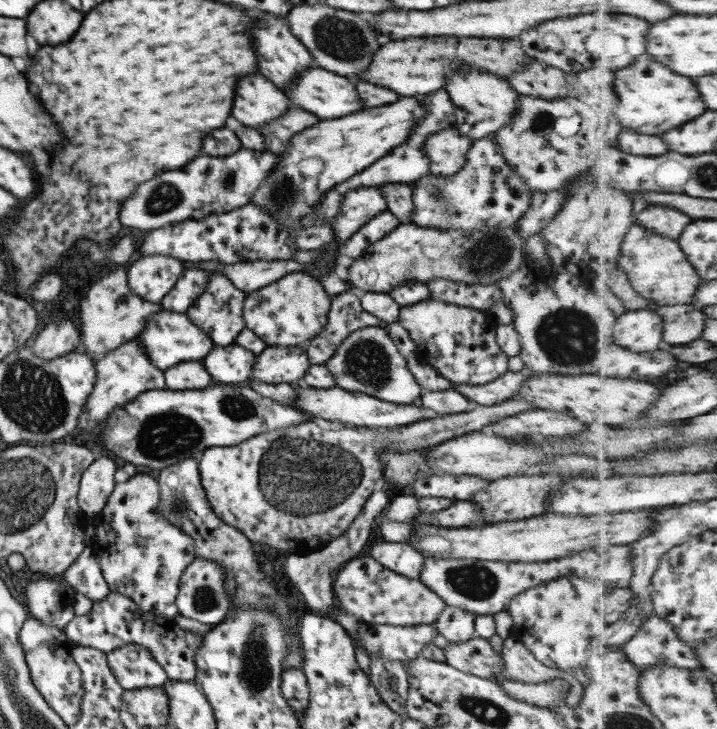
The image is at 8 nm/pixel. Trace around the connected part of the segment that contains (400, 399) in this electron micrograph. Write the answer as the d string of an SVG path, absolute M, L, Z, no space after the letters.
M364 326L354 330L325 365L334 375L336 386L352 392L362 392L386 402L398 405L419 403L424 392L388 332L380 326Z

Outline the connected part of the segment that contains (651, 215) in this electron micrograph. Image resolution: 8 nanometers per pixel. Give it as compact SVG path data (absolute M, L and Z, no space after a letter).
M652 205L637 215L637 222L655 234L680 239L686 228L696 220L677 207Z

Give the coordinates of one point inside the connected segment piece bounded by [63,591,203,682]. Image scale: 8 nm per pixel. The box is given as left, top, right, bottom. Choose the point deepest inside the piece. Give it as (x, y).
(114, 621)

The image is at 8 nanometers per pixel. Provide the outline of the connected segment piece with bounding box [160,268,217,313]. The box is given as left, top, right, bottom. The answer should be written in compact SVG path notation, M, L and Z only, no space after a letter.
M186 269L160 305L166 311L175 313L188 311L188 308L191 308L191 305L205 292L212 274L217 274L216 270Z

